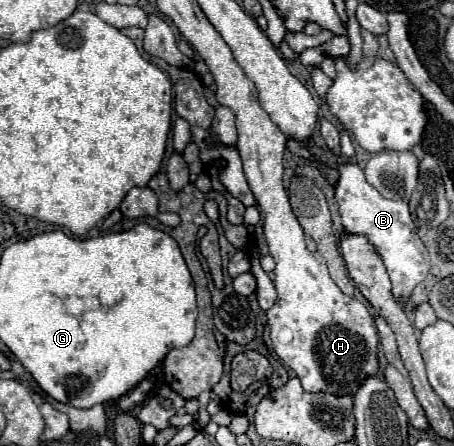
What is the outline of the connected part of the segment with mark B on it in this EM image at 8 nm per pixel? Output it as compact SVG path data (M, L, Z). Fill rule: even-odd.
M347 162L339 168L339 184L335 190L335 200L339 206L343 230L347 234L359 234L369 240L369 244L375 246L377 254L381 256L389 280L391 280L391 294L393 298L405 306L413 288L425 280L429 274L429 254L423 246L423 242L415 234L415 224L409 214L407 202L401 200L385 200L367 184L363 170L355 162Z

